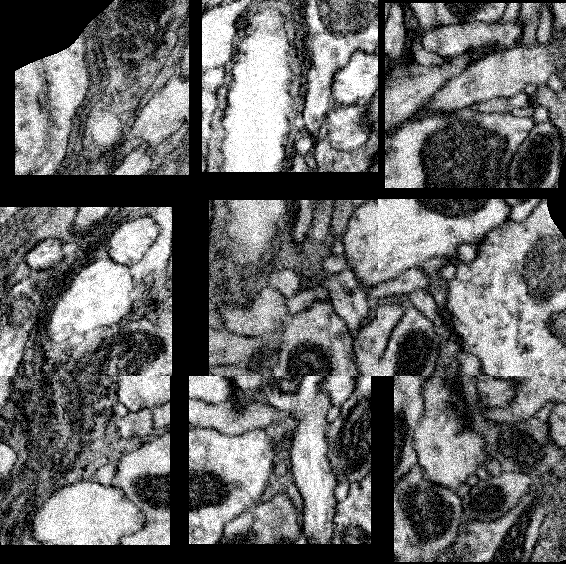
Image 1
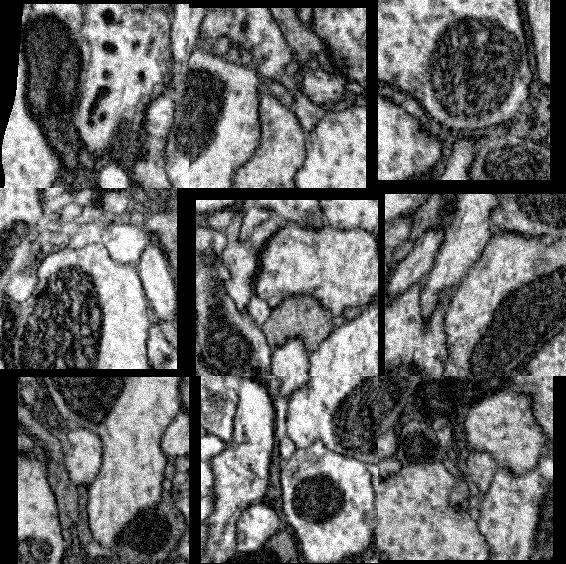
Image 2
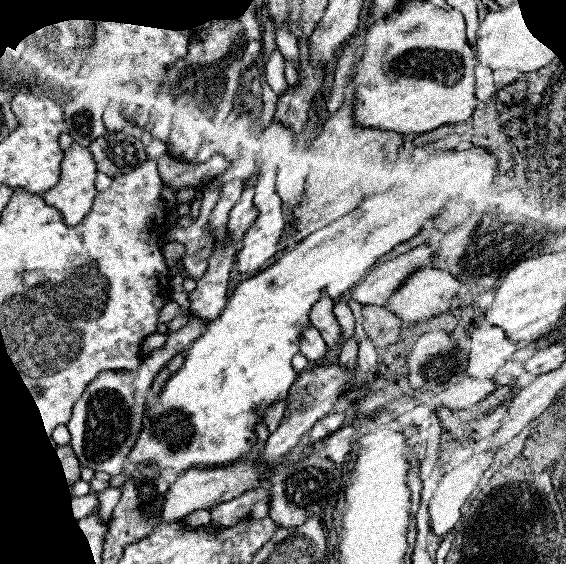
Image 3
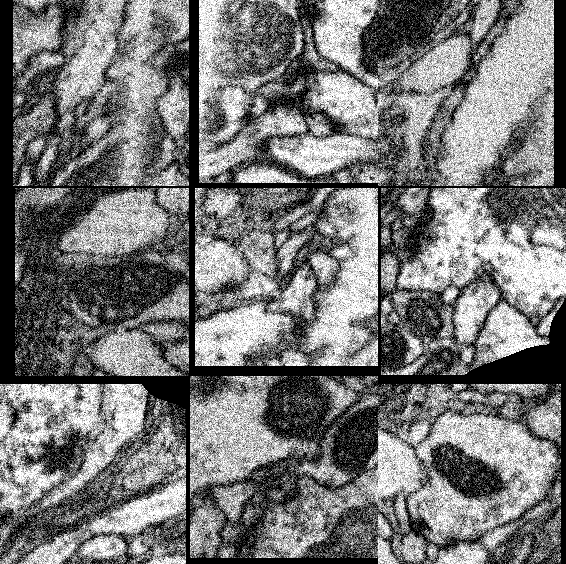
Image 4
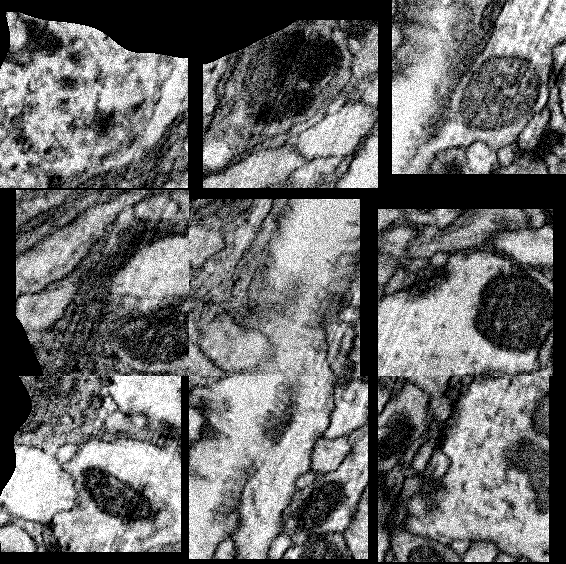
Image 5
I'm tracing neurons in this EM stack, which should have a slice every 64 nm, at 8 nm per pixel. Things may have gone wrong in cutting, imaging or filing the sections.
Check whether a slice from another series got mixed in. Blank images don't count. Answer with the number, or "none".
2

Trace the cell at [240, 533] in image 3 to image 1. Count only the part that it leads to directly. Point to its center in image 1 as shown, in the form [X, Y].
[447, 41]

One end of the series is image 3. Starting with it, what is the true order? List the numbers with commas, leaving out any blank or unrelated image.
3, 4, 5, 1

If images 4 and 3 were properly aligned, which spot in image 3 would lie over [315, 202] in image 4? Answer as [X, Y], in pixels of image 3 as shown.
[342, 392]

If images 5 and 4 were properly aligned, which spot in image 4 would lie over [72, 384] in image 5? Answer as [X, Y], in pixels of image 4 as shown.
[66, 357]

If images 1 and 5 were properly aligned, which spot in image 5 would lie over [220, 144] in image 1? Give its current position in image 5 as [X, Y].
[279, 213]

